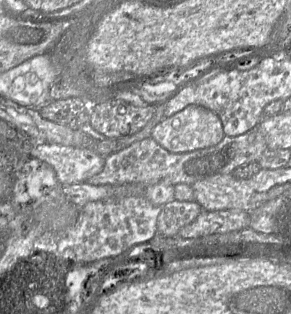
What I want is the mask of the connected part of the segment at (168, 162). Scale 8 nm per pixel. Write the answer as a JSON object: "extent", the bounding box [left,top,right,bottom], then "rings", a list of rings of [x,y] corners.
{"extent":[89,125,268,185],"rings":[[[258,125],[238,136],[224,136],[216,145],[190,152],[172,153],[159,145],[152,137],[134,142],[130,146],[105,157],[100,173],[89,178],[91,185],[153,185],[156,183],[184,183],[192,185],[198,180],[216,174],[232,173],[240,165],[258,161],[268,149]]]}

